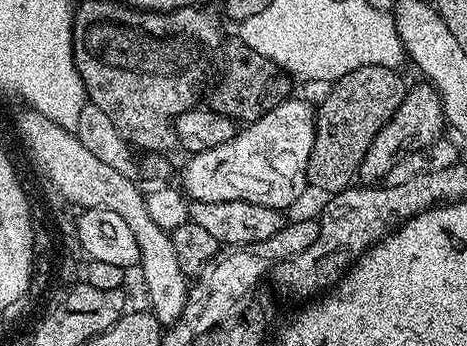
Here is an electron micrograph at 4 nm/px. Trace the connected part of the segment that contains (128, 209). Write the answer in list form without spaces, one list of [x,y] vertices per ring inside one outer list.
[[[38,112],[35,117],[22,119],[22,131],[54,187],[57,187],[72,206],[83,210],[107,208],[109,212],[117,213],[126,220],[133,236],[136,237],[138,265],[139,268],[142,267],[142,277],[151,303],[149,303],[150,310],[163,327],[173,326],[182,316],[190,283],[180,269],[169,232],[163,231],[152,221],[145,194],[137,188],[137,182],[124,177],[116,169],[100,161],[100,157],[93,156],[84,145],[80,144],[77,134],[56,125]]]

